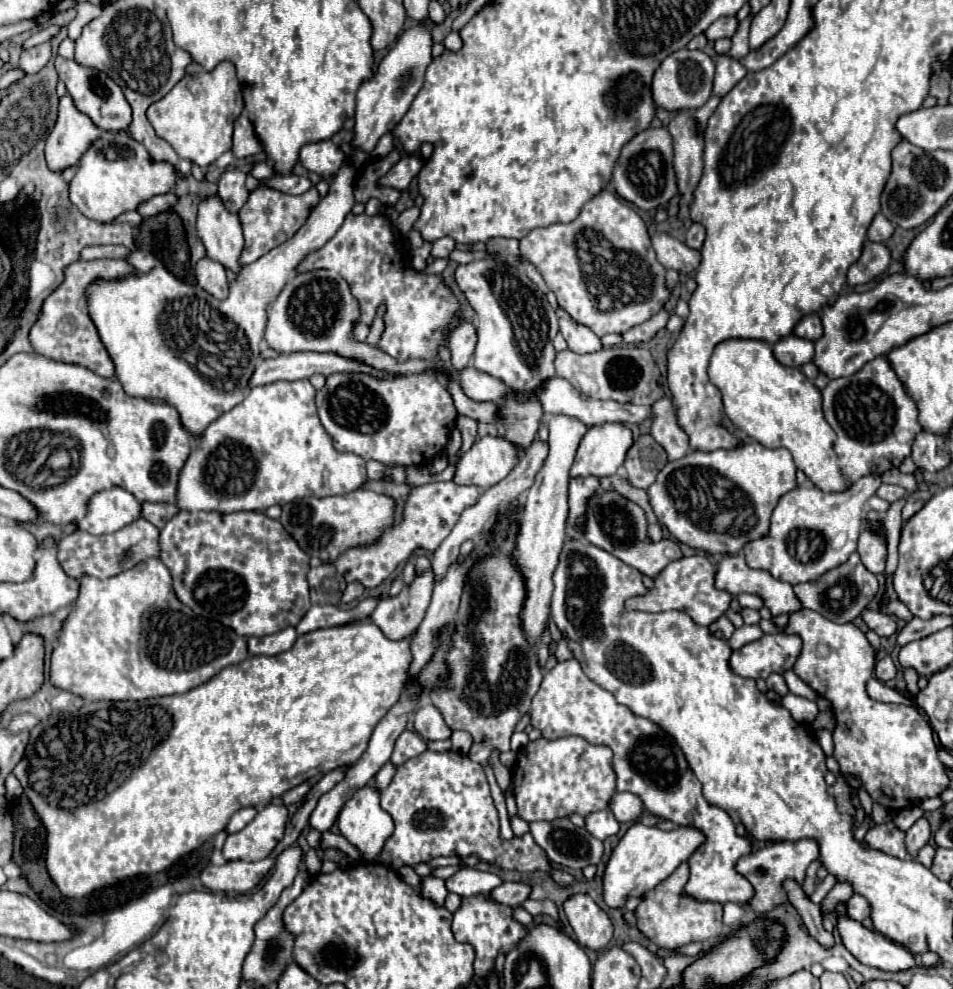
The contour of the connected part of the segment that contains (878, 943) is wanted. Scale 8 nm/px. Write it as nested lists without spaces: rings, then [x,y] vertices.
[[[845,901],[839,903],[833,913],[837,917],[837,929],[843,945],[861,963],[883,971],[903,971],[915,967],[915,957],[907,949],[883,937],[881,933],[867,929],[861,921],[851,919],[847,915]]]

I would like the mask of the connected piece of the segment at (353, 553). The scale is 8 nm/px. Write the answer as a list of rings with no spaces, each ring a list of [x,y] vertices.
[[[453,481],[419,485],[413,489],[409,501],[405,503],[403,521],[399,525],[385,529],[377,545],[345,551],[333,565],[345,577],[347,583],[361,581],[365,587],[377,587],[397,569],[399,563],[407,561],[417,547],[423,547],[433,553],[441,545],[441,541],[447,537],[447,533],[451,533],[451,529],[455,527],[455,521],[459,521],[461,511],[473,505],[477,499],[479,499],[479,489],[475,485],[455,485]]]

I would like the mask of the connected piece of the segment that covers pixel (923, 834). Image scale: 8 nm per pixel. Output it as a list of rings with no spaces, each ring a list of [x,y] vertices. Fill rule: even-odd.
[[[919,819],[919,821],[915,821],[915,825],[913,825],[905,835],[907,835],[907,837],[905,837],[907,853],[909,853],[909,857],[911,857],[913,861],[917,861],[917,853],[919,853],[919,849],[921,849],[923,845],[927,845],[929,835],[931,835],[931,831],[929,831],[929,823],[927,823],[925,819]]]

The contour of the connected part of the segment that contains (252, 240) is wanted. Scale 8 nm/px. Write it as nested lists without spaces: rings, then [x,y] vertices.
[[[259,185],[257,189],[253,189],[249,193],[249,201],[239,211],[239,219],[241,219],[243,235],[245,235],[245,249],[241,255],[241,265],[249,265],[249,263],[257,261],[273,247],[291,239],[299,231],[299,227],[303,225],[303,221],[307,219],[307,215],[311,213],[311,209],[317,203],[319,203],[319,193],[315,187],[311,187],[303,195],[287,195],[287,193],[275,191],[265,185]]]

